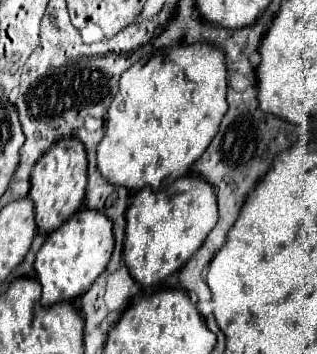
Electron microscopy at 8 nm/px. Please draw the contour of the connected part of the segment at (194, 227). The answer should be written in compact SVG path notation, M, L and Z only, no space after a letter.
M179 177L173 181L167 189L159 189L157 193L151 187L141 189L135 197L133 203L129 205L127 213L127 227L125 227L125 249L123 249L123 259L125 265L131 273L131 277L141 283L141 285L153 285L175 273L185 265L185 261L203 245L205 237L213 229L217 221L217 191L215 185L209 185L203 177Z

